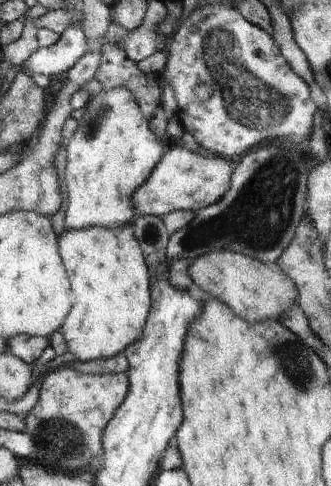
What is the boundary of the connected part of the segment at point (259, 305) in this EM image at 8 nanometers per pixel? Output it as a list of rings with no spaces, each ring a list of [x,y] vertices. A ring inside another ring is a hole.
[[[231,250],[204,253],[190,262],[189,275],[196,286],[225,302],[240,318],[249,323],[281,316],[297,298],[294,283],[274,265]]]

